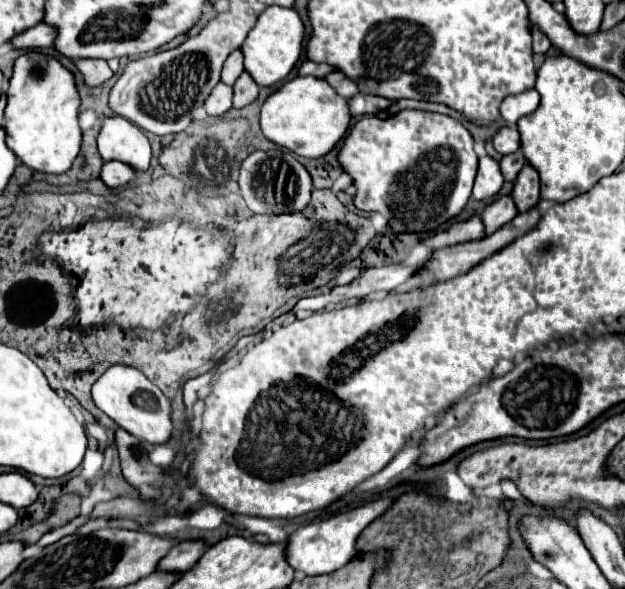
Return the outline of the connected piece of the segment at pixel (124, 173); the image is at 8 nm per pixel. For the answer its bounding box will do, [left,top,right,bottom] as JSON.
[99,161,135,189]

